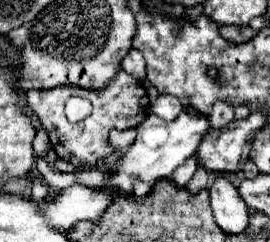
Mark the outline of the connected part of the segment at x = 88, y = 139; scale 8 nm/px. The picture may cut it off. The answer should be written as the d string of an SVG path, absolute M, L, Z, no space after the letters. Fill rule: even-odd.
M120 70L118 76L114 80L110 80L110 84L106 84L106 88L102 88L102 90L84 90L84 88L74 88L74 86L28 90L26 104L38 116L40 124L46 128L52 150L62 160L72 162L76 168L82 168L82 166L94 166L100 158L106 158L108 154L112 154L114 150L108 142L108 132L112 128L116 128L116 130L136 128L148 116L150 100L148 100L148 94L146 94L142 82L130 74L126 74L124 70ZM70 96L84 96L92 102L92 114L86 120L80 120L78 124L70 124L64 116L64 102ZM136 96L138 96L138 108L136 108Z

